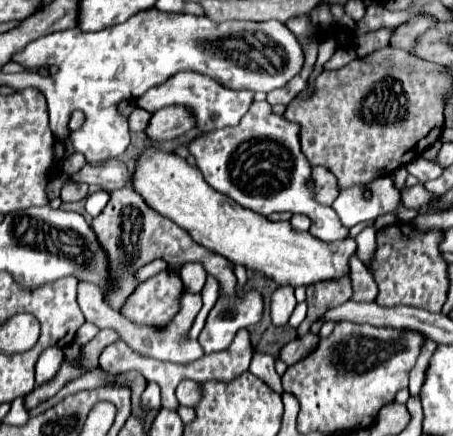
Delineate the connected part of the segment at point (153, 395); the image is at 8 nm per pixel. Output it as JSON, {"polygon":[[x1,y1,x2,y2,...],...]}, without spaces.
{"polygon":[[148,383,148,387,144,389,142,397,140,397,140,405,146,411,160,411,162,409,162,401,160,401,160,387,154,383]]}

